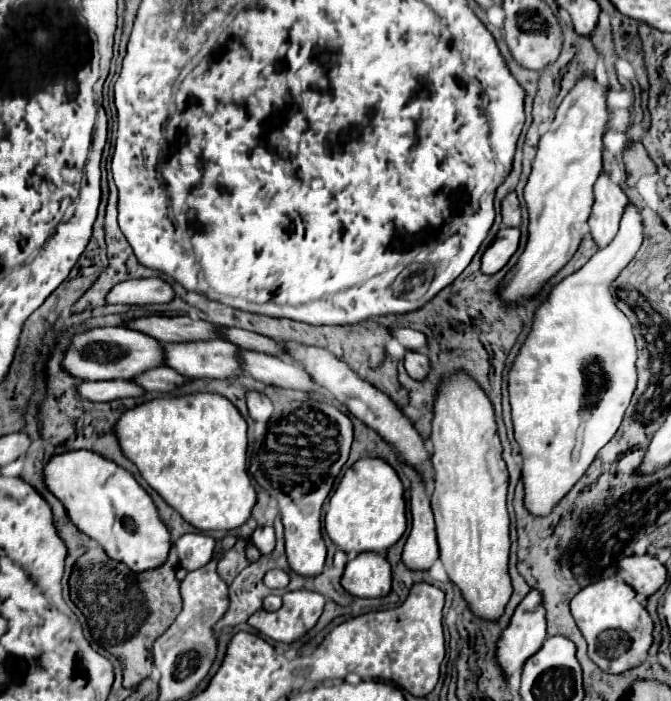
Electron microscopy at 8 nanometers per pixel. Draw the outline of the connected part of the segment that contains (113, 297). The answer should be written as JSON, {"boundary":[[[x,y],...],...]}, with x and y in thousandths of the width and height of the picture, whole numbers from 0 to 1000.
{"boundary":[[[238,395],[224,398],[200,398],[170,407],[158,424],[158,432],[182,432],[182,435],[241,435],[259,427],[256,409]]]}

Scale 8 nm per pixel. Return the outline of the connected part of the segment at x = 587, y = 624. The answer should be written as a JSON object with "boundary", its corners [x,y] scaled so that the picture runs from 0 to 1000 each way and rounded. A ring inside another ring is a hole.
{"boundary":[[[897,826],[897,829],[888,829],[876,837],[870,837],[852,857],[849,857],[849,872],[852,872],[852,880],[861,892],[861,897],[867,900],[870,912],[876,914],[876,934],[879,940],[903,960],[930,960],[936,954],[945,954],[951,949],[957,949],[963,943],[963,934],[966,934],[966,926],[972,923],[975,917],[975,909],[972,909],[972,900],[975,900],[975,889],[972,889],[972,880],[969,874],[948,857],[948,846],[945,840],[930,832],[930,829],[921,829],[921,826]],[[900,900],[924,900],[933,906],[933,920],[930,926],[924,926],[924,934],[921,937],[897,937],[891,934],[888,929],[888,914],[894,909],[894,903]]]}

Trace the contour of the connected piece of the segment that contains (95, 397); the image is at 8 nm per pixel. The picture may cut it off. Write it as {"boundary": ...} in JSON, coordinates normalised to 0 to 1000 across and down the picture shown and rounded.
{"boundary":[[[170,541],[170,544],[125,544],[116,555],[116,561],[134,572],[173,572],[188,566],[212,566],[218,563],[218,555],[203,549],[200,544]]]}

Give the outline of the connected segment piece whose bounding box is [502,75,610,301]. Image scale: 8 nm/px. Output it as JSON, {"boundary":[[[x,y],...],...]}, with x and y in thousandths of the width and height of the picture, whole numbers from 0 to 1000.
{"boundary":[[[867,107],[835,147],[829,170],[802,204],[793,247],[781,267],[790,310],[787,347],[766,384],[754,392],[748,415],[751,429],[793,424],[858,361],[867,344],[864,321],[876,315],[885,287],[882,264],[897,247],[897,195],[906,181],[906,167],[903,124],[879,107]]]}

